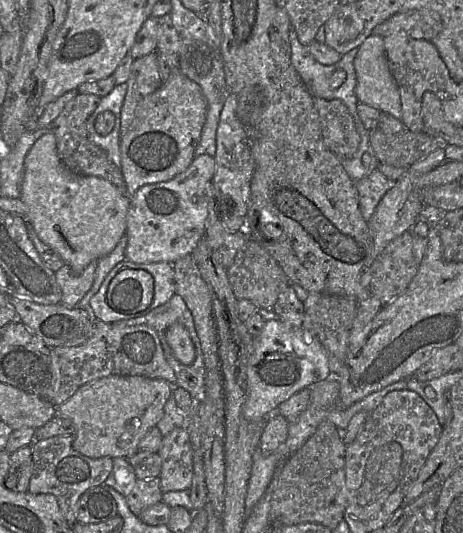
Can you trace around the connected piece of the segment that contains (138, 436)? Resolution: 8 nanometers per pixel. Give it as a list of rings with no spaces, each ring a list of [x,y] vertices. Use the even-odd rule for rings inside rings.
[[[109,375],[81,386],[56,408],[56,416],[70,419],[75,427],[73,449],[90,457],[127,457],[140,440],[157,425],[173,387],[165,379]]]

